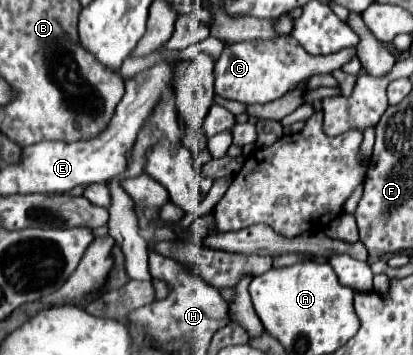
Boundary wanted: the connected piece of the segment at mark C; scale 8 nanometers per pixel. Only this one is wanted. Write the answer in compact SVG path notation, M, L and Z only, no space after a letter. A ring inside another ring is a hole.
M291 36L235 42L227 46L215 62L215 94L241 104L267 104L281 98L315 74L327 74L341 68L347 60L351 60L351 56L355 56L355 48L345 48L343 52L331 56L307 56L307 52L303 52L303 48L299 48Z

